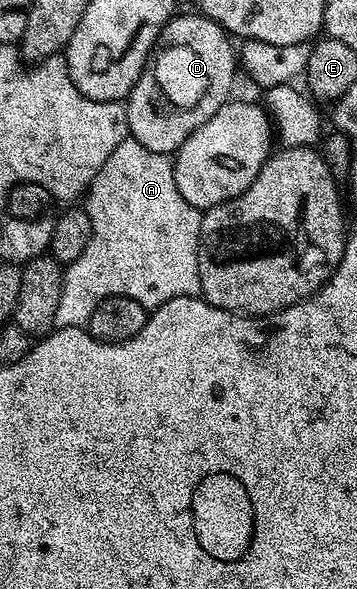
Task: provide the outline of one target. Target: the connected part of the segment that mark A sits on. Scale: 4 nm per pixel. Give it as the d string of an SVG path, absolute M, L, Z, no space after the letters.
M124 140L110 154L106 166L98 170L86 193L86 211L92 223L92 237L82 250L82 258L64 269L62 302L58 302L57 325L61 328L84 328L94 310L111 296L134 298L143 308L155 310L174 298L199 297L201 209L182 198L174 178L174 163L165 153L146 150L142 142Z

